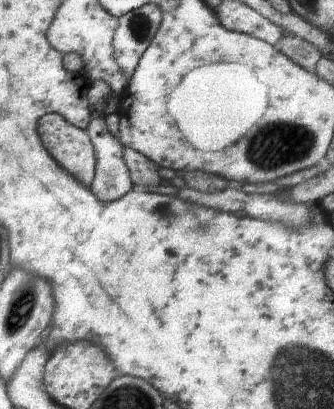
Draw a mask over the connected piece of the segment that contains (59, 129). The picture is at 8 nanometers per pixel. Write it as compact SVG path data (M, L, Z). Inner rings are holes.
M46 114L38 120L38 134L50 156L82 186L91 188L96 154L88 132L70 124L59 114Z

